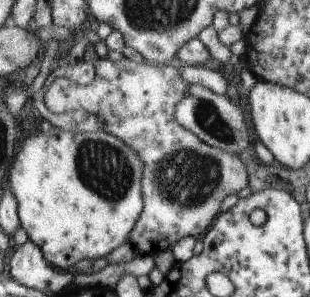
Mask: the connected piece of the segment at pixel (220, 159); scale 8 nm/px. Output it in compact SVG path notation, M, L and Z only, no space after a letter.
M98 57L93 65L95 75L90 84L82 86L71 83L66 78L56 77L44 92L43 103L53 113L63 115L72 110L92 112L99 119L104 119L101 130L133 147L133 151L137 151L137 157L141 157L142 210L125 243L132 246L135 255L155 257L170 250L173 243L182 237L193 236L200 239L219 215L221 201L227 195L236 195L237 191L247 186L246 171L239 156L207 145L174 118L175 106L188 90L188 84L181 80L180 67L175 63L152 64L145 60L136 63L124 57L119 61Z

